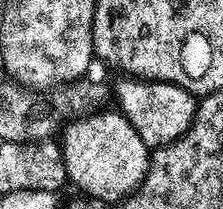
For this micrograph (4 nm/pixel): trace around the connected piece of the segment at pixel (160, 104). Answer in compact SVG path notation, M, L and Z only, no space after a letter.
M124 78L120 85L115 85L114 96L120 99L119 111L138 130L142 142L150 150L164 148L176 140L181 140L188 133L198 107L197 97L173 84L141 82L135 78Z

